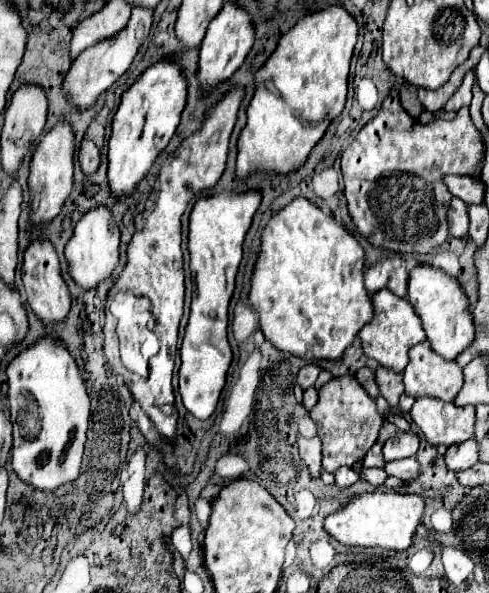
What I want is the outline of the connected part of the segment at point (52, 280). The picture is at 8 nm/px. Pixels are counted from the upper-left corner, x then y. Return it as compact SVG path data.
M47 236L35 238L23 256L23 284L27 292L27 302L33 308L33 312L45 322L45 326L51 326L59 320L63 320L71 308L71 292L61 276L61 266L59 266L59 256L55 252L55 246Z

